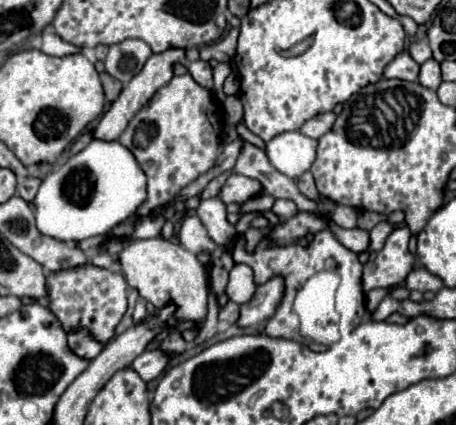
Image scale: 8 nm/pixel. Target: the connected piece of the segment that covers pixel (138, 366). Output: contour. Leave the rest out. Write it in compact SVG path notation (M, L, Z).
M160 349L144 351L142 355L138 355L130 363L130 369L134 369L144 381L152 381L152 379L156 379L164 371L168 361L170 361L170 357L166 353L162 353Z

